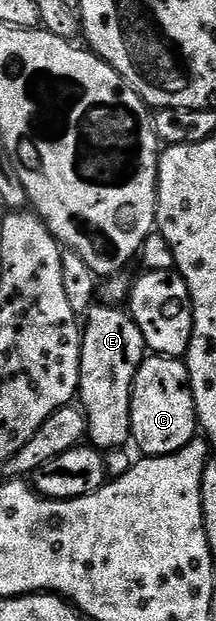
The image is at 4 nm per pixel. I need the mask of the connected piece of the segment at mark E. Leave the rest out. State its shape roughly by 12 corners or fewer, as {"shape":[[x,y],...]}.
{"shape":[[125,308],[85,314],[77,400],[89,444],[131,444],[148,350]]}

